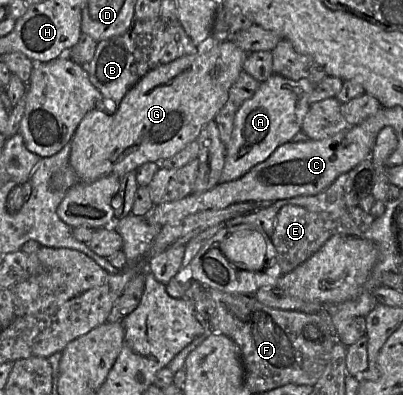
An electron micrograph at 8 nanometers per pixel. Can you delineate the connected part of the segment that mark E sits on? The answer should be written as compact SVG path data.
M296 205L283 206L275 218L274 231L270 236L282 274L289 273L306 261L333 235L360 237L370 227L373 220L373 216L359 206L345 206L341 210L331 212L312 212Z

